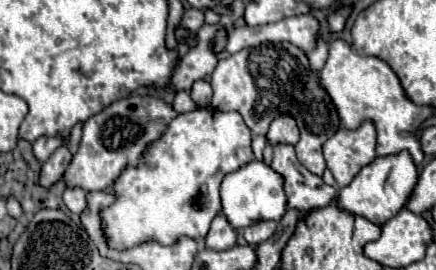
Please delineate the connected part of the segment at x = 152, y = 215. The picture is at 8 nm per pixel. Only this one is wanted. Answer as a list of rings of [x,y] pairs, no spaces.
[[[194,109],[174,117],[164,135],[146,145],[138,165],[128,165],[110,187],[116,201],[100,211],[110,247],[132,249],[150,241],[174,245],[182,237],[204,241],[212,219],[222,211],[220,183],[226,173],[252,161],[252,131],[240,113]]]

